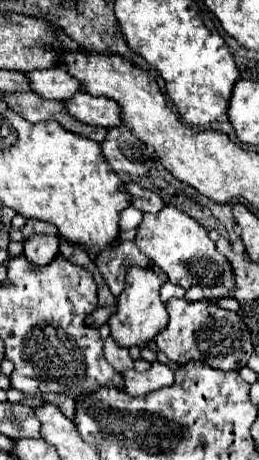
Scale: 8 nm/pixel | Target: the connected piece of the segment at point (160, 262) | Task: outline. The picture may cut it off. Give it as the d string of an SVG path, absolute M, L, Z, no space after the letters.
M165 205L159 215L147 213L139 225L135 243L169 277L171 283L181 285L183 289L199 285L205 291L207 301L231 297L235 289L235 273L231 263L217 253L215 243L207 235L207 229L175 207Z

